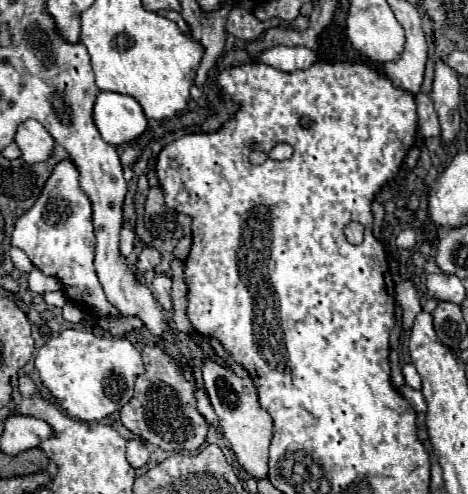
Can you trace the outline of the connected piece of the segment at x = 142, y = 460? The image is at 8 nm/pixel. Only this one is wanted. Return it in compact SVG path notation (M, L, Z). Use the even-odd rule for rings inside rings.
M133 438L127 442L127 460L133 468L141 468L149 462L149 450L147 450L143 440Z

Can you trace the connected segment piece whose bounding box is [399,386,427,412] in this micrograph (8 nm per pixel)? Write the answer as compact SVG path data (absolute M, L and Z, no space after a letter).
M401 386L401 388L399 388L399 394L411 404L411 408L413 408L415 412L425 412L425 410L427 410L427 404L425 404L425 398L423 398L421 392L417 392L417 390L409 388L409 386Z

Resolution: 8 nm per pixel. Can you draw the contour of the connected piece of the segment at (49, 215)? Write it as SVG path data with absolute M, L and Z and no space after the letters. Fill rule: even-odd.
M71 160L55 166L35 206L17 220L11 244L21 248L43 274L57 276L63 282L67 298L79 308L89 308L97 316L119 316L119 310L107 302L93 268L95 234L91 226L91 202L79 190L79 172Z

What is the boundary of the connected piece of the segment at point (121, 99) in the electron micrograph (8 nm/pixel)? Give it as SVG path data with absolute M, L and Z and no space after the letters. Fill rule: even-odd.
M105 90L97 94L93 122L101 138L113 146L135 140L147 128L147 118L135 98Z

